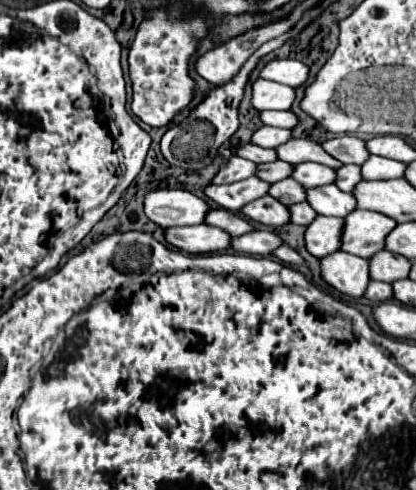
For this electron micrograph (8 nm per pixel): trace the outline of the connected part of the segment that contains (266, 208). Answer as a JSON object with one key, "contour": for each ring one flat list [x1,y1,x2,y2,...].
{"contour":[[269,195,247,203,245,207,241,207,241,213,251,221,257,221,263,225,273,225,273,227,285,225,289,221,287,207]]}

